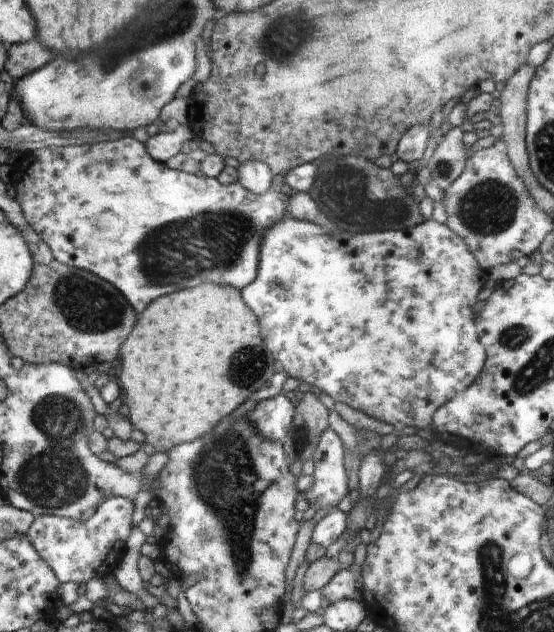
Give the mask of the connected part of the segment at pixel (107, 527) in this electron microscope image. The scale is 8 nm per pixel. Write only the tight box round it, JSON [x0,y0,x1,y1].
[25,496,134,584]

